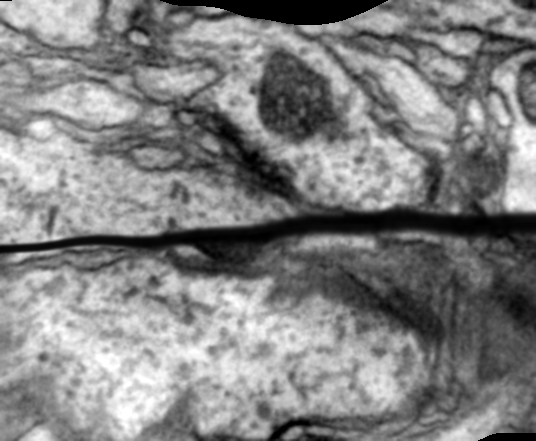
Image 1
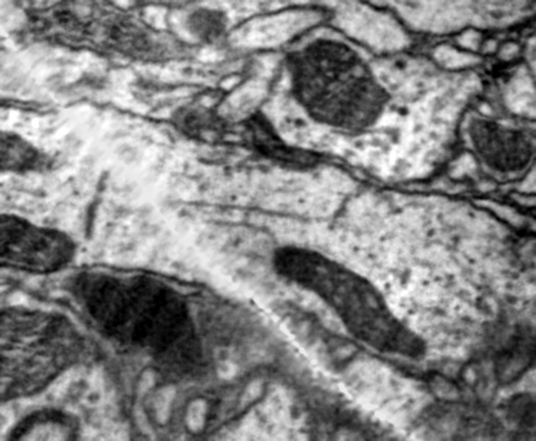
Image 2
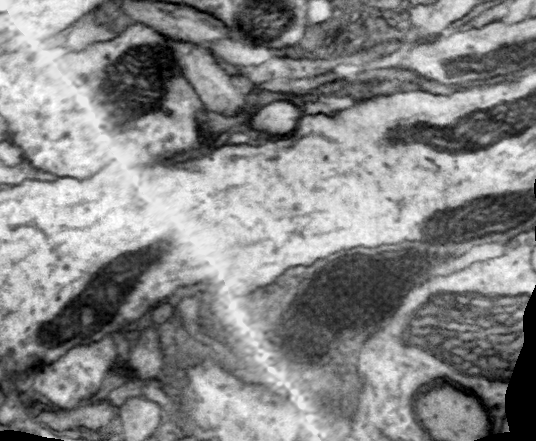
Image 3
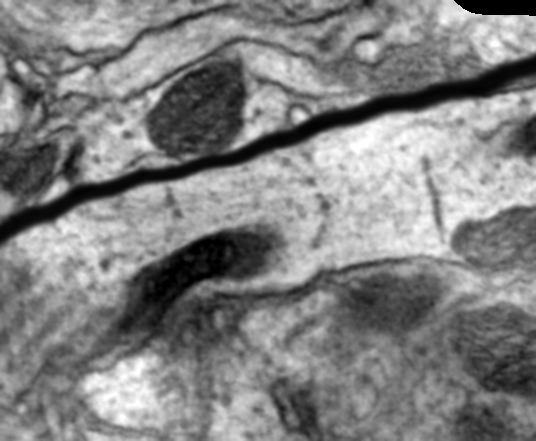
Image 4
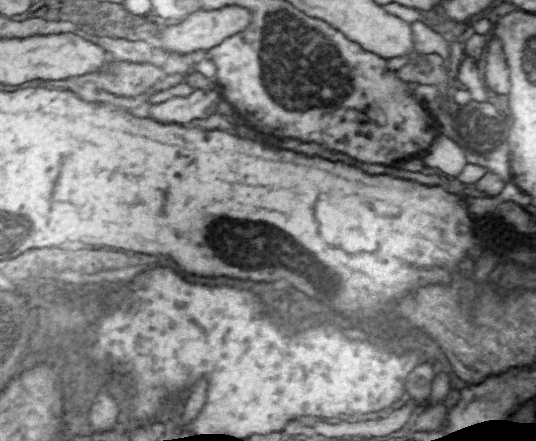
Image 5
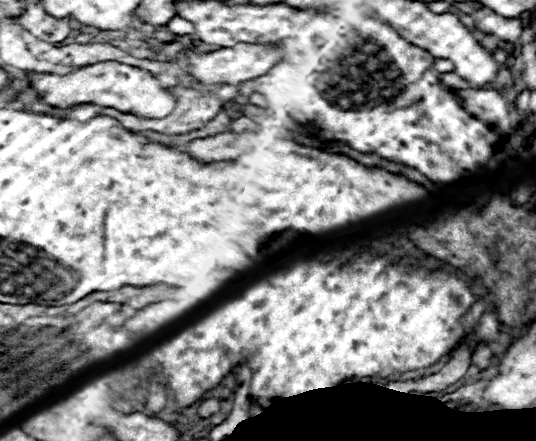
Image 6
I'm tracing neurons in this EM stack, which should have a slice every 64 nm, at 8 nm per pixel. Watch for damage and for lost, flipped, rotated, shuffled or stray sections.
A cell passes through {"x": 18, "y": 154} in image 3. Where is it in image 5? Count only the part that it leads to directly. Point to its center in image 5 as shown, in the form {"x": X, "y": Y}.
{"x": 444, "y": 154}

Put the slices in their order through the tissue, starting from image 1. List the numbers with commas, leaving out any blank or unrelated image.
1, 6, 5, 4, 2, 3

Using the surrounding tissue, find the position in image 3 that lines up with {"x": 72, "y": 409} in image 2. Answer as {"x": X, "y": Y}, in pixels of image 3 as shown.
{"x": 421, "y": 388}

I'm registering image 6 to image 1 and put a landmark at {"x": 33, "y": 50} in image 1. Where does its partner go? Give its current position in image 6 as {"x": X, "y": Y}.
{"x": 73, "y": 38}

